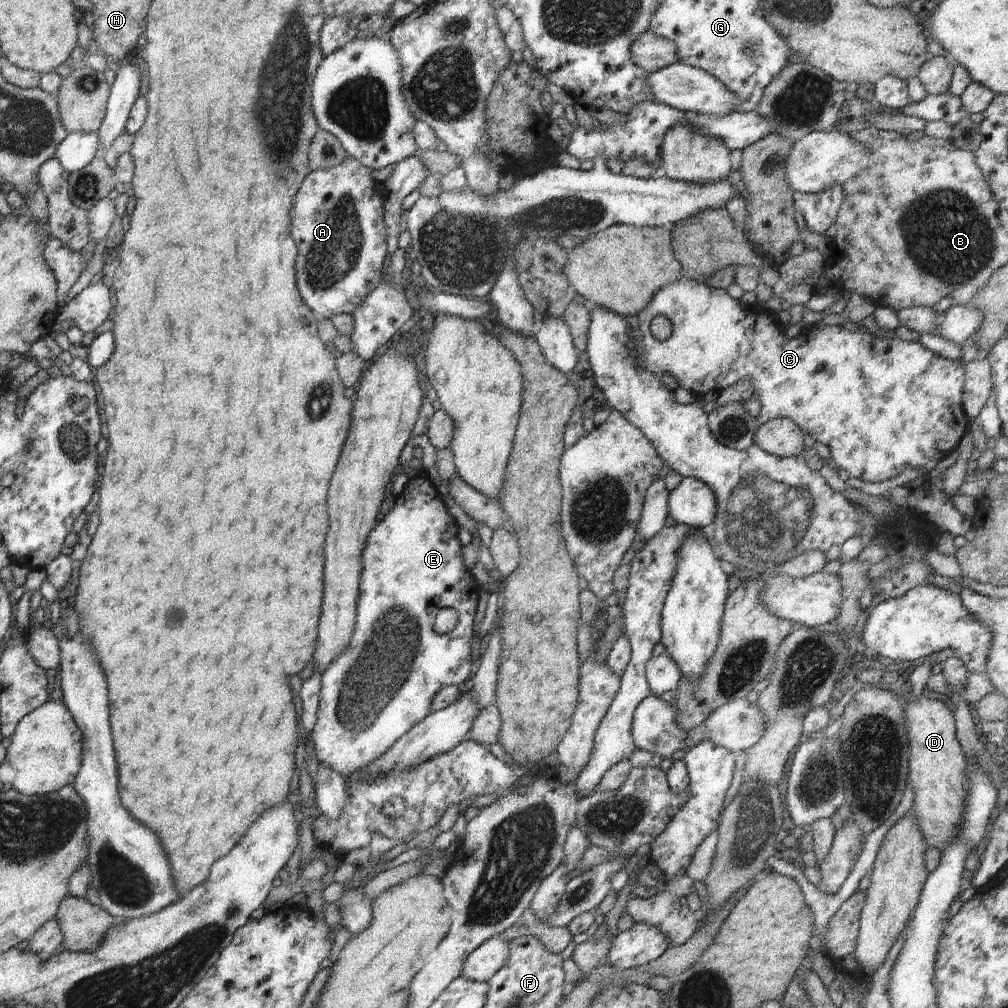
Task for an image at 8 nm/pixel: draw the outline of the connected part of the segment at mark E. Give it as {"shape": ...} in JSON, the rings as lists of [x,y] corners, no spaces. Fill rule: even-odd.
{"shape":[[[422,472],[412,477],[405,485],[403,491],[395,499],[395,506],[388,514],[382,518],[381,522],[376,523],[372,532],[368,534],[364,552],[362,552],[362,574],[360,574],[360,588],[358,593],[358,604],[356,613],[356,624],[354,634],[348,648],[336,656],[336,660],[328,665],[321,676],[320,700],[317,712],[317,721],[313,732],[310,734],[314,742],[315,760],[322,766],[328,766],[330,770],[336,770],[345,779],[354,772],[368,766],[372,761],[382,756],[405,732],[408,732],[415,724],[424,720],[432,712],[432,697],[438,694],[440,688],[444,686],[467,686],[469,679],[474,674],[477,664],[472,662],[472,638],[474,638],[474,615],[480,597],[478,582],[472,576],[470,570],[464,566],[462,558],[462,545],[458,540],[459,525],[454,517],[448,514],[445,502],[443,501],[442,490],[439,489],[429,476]],[[430,608],[442,610],[454,610],[458,614],[458,624],[454,626],[452,632],[448,634],[436,634],[432,624],[428,624],[430,618]]]}

